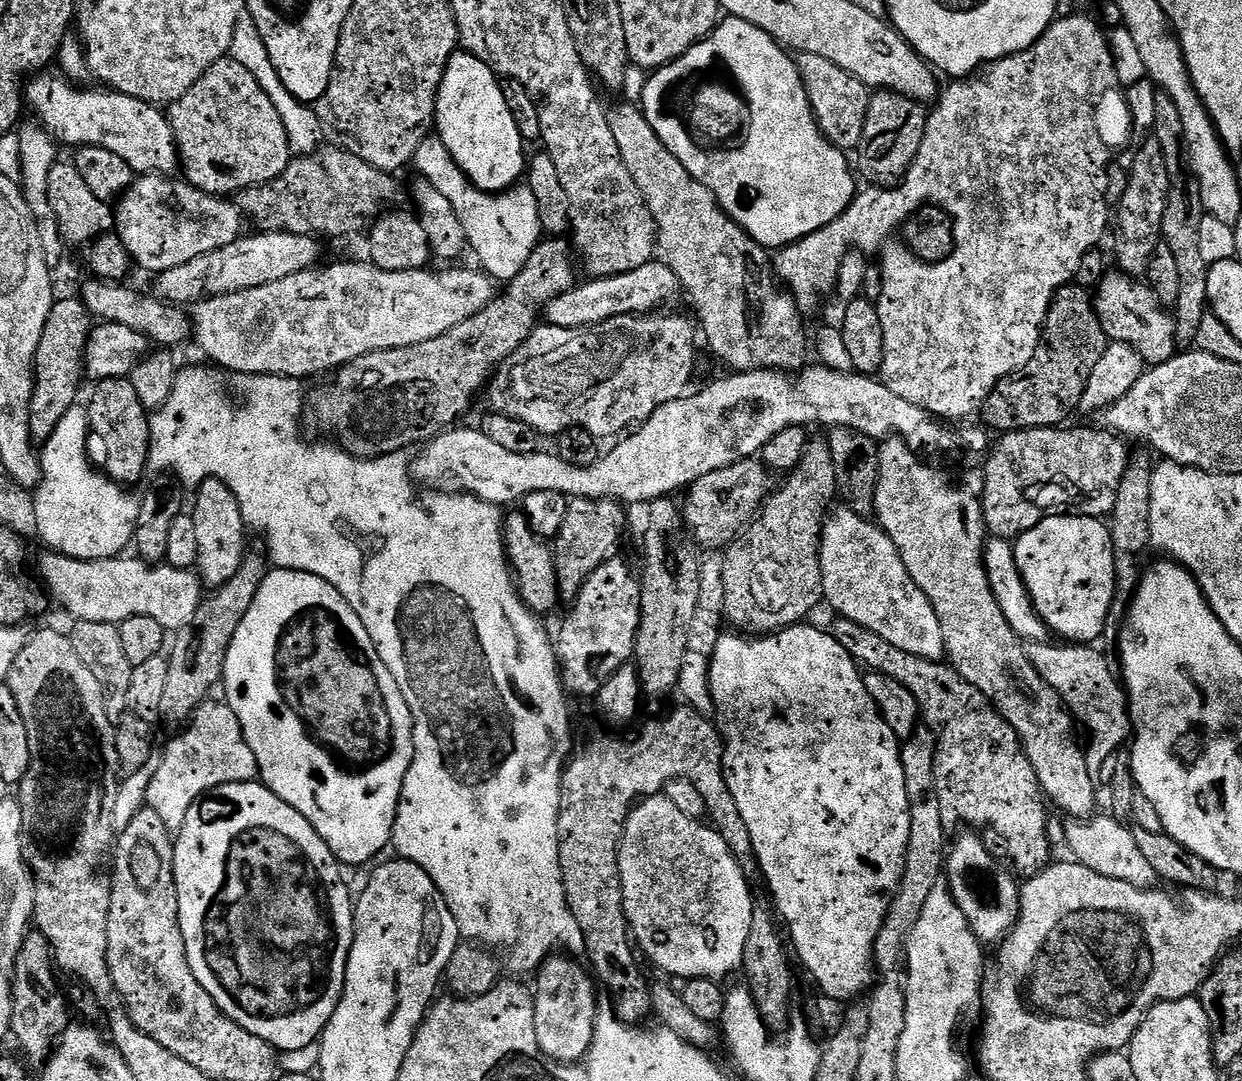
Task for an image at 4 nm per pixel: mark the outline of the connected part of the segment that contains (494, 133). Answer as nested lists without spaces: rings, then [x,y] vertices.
[[[463,50],[452,53],[436,99],[434,124],[448,138],[449,145],[457,144],[465,148],[470,155],[477,156],[482,163],[492,168],[512,172],[520,163],[525,163],[526,141],[508,104],[509,93],[504,92],[495,70],[487,64],[489,61],[483,55],[480,56]]]

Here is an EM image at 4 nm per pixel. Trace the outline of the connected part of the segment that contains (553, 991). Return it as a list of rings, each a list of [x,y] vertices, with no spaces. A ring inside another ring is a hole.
[[[549,955],[540,965],[534,984],[536,1002],[536,1033],[540,1051],[551,1060],[580,1062],[587,1057],[592,1044],[592,1034],[598,1024],[596,1020],[596,988],[589,969],[571,960],[568,956]],[[588,972],[589,976],[588,977]],[[592,980],[593,984],[592,985]]]

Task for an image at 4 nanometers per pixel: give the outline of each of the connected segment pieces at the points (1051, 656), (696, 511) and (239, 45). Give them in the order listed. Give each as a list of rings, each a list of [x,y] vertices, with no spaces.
[[[1036,642],[1029,643],[1026,650],[1033,666],[1052,685],[1063,705],[1083,720],[1089,738],[1085,747],[1087,769],[1092,777],[1097,777],[1106,760],[1109,761],[1116,749],[1123,745],[1124,740],[1119,736],[1129,729],[1130,705],[1127,691],[1117,671],[1115,674],[1103,646],[1088,643],[1092,642],[1076,642],[1066,646]]]
[[[744,458],[729,467],[706,474],[691,485],[686,492],[686,522],[696,530],[697,538],[705,540],[704,544],[708,546],[720,542],[716,540],[731,541],[740,532],[746,518],[751,517],[765,501],[764,487],[768,480],[764,477],[764,472],[766,473],[765,465],[759,459]]]
[[[243,16],[236,24],[234,38],[231,40],[231,46],[229,48],[229,57],[233,60],[241,62],[246,66],[255,78],[258,79],[259,85],[266,90],[266,94],[269,94],[271,101],[274,102],[275,109],[278,110],[282,117],[283,125],[286,126],[287,138],[289,140],[289,147],[295,155],[309,154],[316,150],[315,146],[310,144],[300,144],[295,146],[298,142],[298,136],[302,136],[300,142],[312,142],[312,136],[318,140],[322,136],[322,122],[318,115],[314,114],[313,110],[306,106],[307,104],[301,97],[293,94],[291,90],[285,85],[282,74],[277,70],[276,63],[271,58],[271,49],[269,45],[265,44],[259,30],[257,21],[252,17]]]

